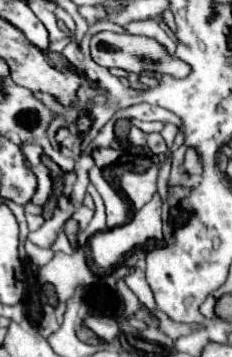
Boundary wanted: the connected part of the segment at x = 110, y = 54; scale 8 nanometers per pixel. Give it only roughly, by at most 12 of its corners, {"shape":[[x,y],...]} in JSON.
{"shape":[[99,32],[91,58],[105,68],[187,76],[151,38]]}

